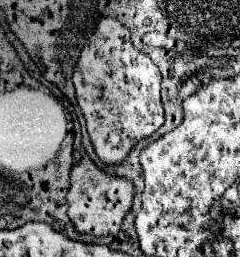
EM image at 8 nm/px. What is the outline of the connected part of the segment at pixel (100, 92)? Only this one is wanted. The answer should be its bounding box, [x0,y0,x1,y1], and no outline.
[72,19,164,163]

